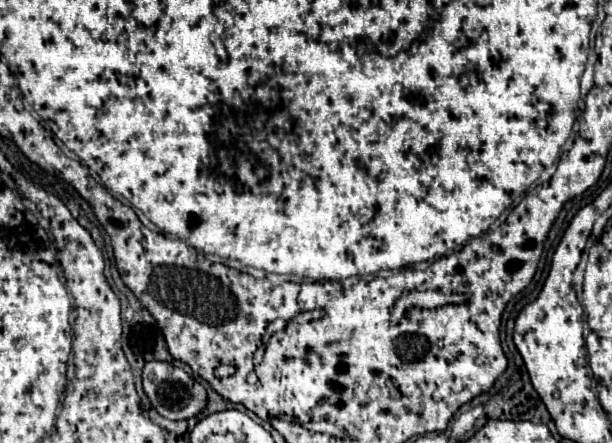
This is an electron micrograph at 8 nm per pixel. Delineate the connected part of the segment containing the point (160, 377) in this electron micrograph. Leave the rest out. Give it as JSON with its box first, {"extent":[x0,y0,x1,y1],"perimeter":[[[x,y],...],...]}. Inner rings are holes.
{"extent":[142,360,208,420],"perimeter":[[[158,360],[148,362],[144,366],[142,382],[144,382],[144,392],[150,398],[156,412],[168,420],[186,420],[186,418],[198,416],[206,408],[206,402],[208,402],[206,388],[196,380],[192,380],[182,368],[176,368],[168,362],[158,362]]]}

